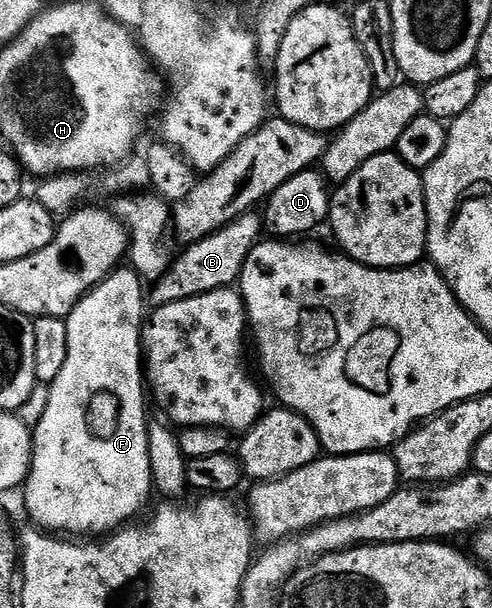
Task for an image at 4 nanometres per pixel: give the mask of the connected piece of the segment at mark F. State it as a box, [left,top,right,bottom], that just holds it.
[22,267,154,535]

